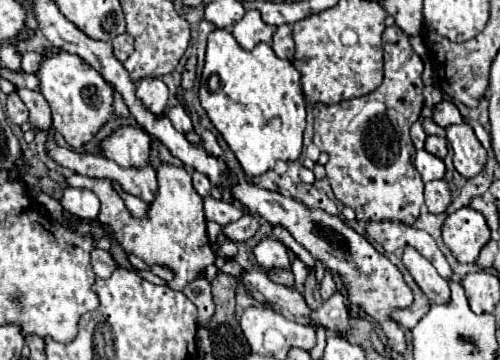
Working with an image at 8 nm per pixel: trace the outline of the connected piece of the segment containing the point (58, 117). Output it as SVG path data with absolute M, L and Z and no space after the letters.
M45 53L37 69L39 91L47 99L53 111L53 129L59 131L65 141L79 149L83 143L91 141L97 129L113 117L113 91L107 81L89 63L73 53Z

